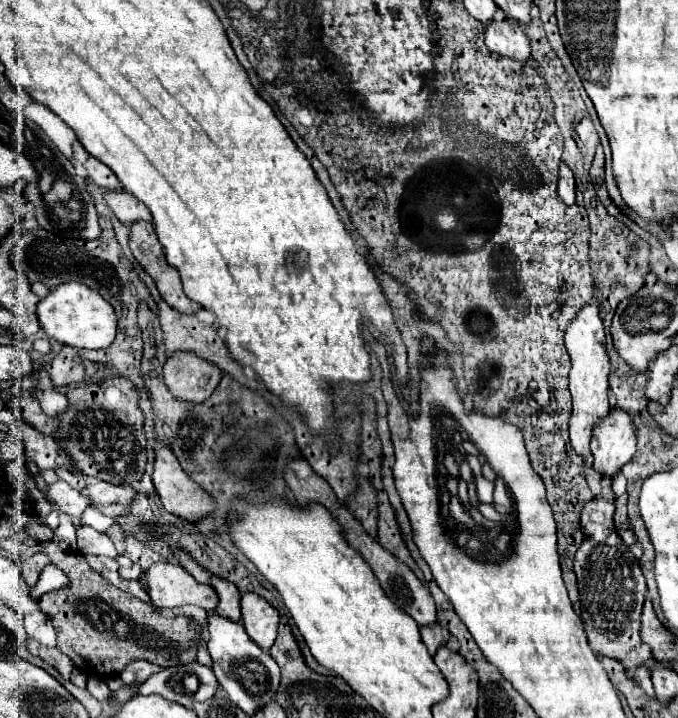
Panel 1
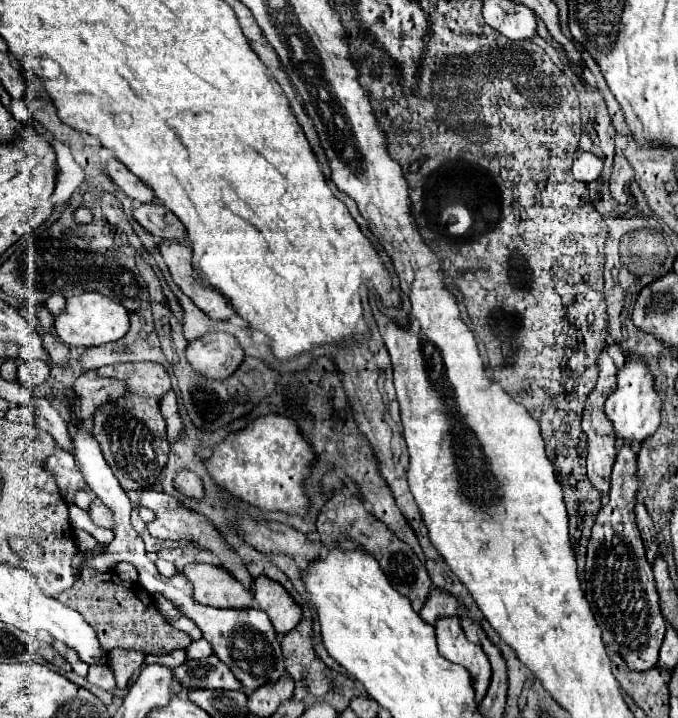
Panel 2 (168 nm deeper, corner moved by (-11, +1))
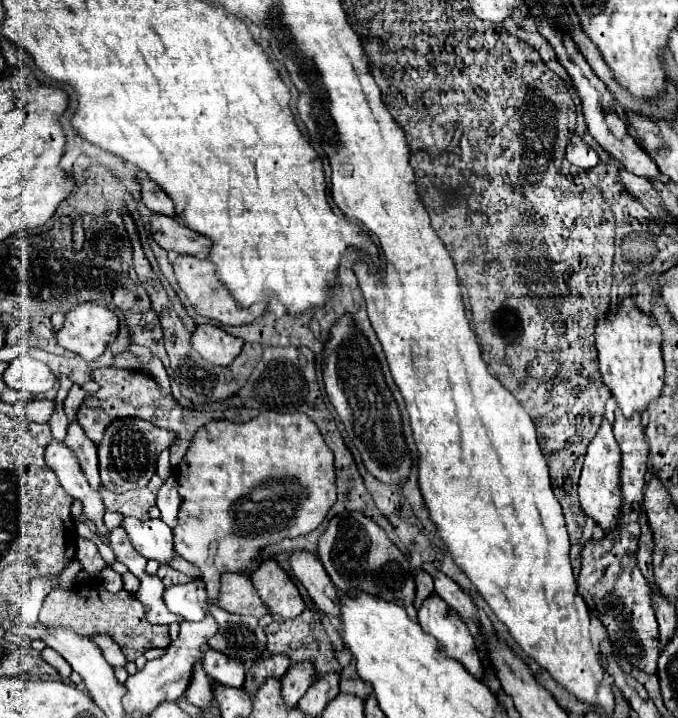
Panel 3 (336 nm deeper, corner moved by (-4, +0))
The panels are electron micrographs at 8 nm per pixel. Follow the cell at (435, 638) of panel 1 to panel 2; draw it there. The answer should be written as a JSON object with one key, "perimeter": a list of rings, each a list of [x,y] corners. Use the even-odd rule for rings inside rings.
{"perimeter":[[[433,588],[427,602],[423,604],[423,610],[419,612],[419,616],[429,622],[429,624],[435,624],[435,620],[443,614],[457,614],[457,598],[445,590],[439,590],[439,588]]]}

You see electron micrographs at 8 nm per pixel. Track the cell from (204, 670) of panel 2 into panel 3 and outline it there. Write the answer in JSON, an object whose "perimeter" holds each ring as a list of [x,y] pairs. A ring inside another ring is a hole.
{"perimeter":[[[216,651],[204,653],[204,671],[212,681],[240,689],[244,685],[244,667],[240,663],[232,663],[232,659],[224,659],[224,655],[216,655]]]}

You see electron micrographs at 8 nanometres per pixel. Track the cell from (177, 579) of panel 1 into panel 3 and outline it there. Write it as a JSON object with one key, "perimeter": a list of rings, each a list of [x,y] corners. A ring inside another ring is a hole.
{"perimeter":[[[224,573],[220,579],[220,595],[216,601],[224,611],[232,611],[238,615],[264,617],[268,609],[264,609],[262,599],[256,595],[252,581],[238,573]]]}

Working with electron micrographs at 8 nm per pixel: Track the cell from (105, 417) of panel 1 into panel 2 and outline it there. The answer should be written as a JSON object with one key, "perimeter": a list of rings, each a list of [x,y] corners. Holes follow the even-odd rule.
{"perimeter":[[[125,362],[111,364],[97,370],[101,376],[113,376],[125,380],[131,394],[113,404],[107,404],[95,412],[93,434],[103,450],[105,462],[111,466],[125,492],[151,488],[163,472],[169,456],[169,444],[165,438],[165,420],[159,412],[161,396],[171,388],[169,372],[155,362]]]}

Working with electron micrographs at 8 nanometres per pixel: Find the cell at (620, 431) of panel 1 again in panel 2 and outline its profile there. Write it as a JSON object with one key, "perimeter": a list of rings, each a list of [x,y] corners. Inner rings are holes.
{"perimeter":[[[629,354],[625,358],[625,366],[617,372],[617,388],[605,402],[605,414],[615,426],[615,436],[621,440],[631,442],[643,442],[647,436],[651,436],[661,422],[661,398],[655,390],[655,380],[651,378],[651,372],[647,370],[647,364],[643,356]]]}

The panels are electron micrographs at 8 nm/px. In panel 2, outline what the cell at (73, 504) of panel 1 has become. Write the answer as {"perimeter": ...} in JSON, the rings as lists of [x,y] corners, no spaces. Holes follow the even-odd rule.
{"perimeter":[[[95,500],[95,502],[91,504],[89,516],[91,516],[91,520],[93,520],[97,526],[115,528],[115,520],[113,520],[111,510],[107,510],[107,506],[103,506],[103,502],[99,502],[99,500]]]}

